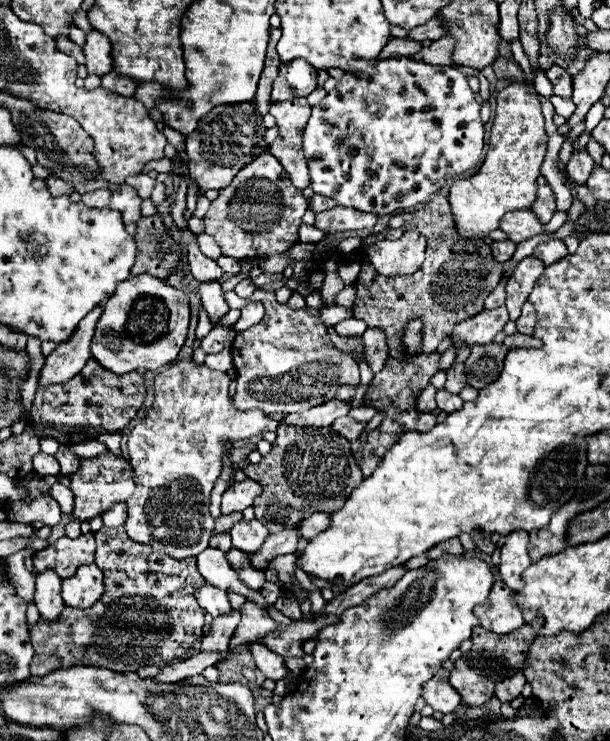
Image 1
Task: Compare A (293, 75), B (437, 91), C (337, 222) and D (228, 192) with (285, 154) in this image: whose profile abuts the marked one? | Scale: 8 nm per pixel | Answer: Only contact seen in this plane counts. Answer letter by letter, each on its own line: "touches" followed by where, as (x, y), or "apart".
A: touches (288, 98)
B: touches (302, 147)
C: apart
D: touches (284, 169)

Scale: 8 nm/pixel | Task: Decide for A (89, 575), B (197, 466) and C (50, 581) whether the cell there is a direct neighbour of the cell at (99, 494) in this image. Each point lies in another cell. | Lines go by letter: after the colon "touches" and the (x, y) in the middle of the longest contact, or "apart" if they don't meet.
A: apart
B: touches (134, 480)
C: apart

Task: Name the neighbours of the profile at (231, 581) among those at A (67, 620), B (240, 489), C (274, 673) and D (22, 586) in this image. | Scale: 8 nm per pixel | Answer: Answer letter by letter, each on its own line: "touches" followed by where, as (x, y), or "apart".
A: touches (199, 570)
B: apart
C: apart
D: apart

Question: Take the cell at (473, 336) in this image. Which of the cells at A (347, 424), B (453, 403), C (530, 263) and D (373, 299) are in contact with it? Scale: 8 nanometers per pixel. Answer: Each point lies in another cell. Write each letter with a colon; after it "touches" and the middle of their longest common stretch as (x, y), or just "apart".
A: apart
B: apart
C: touches (507, 311)
D: touches (463, 321)

